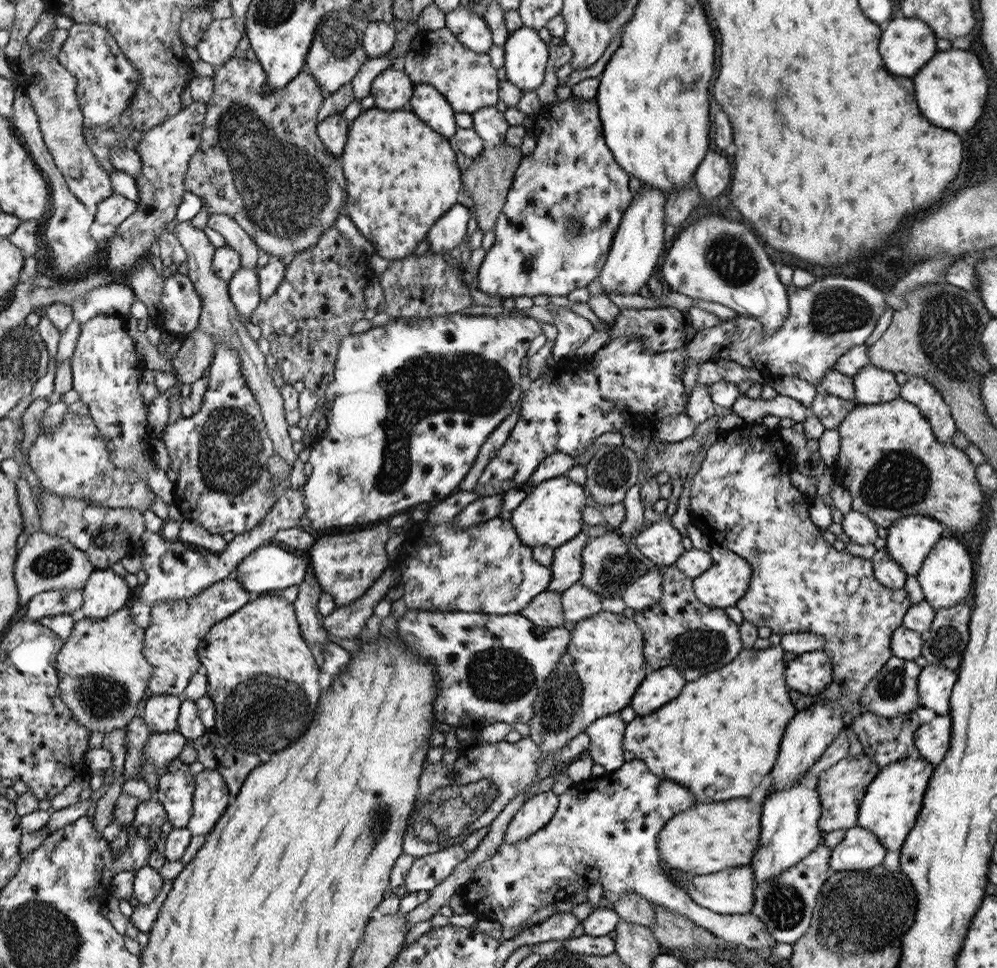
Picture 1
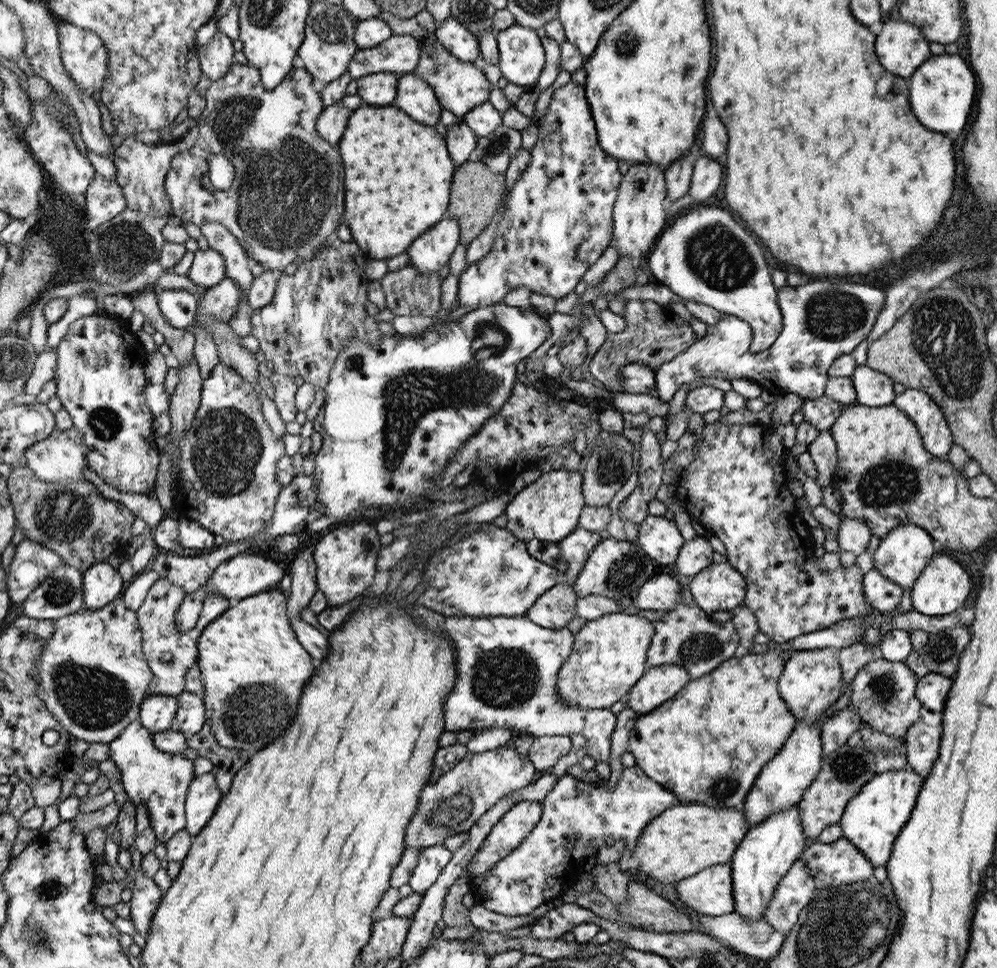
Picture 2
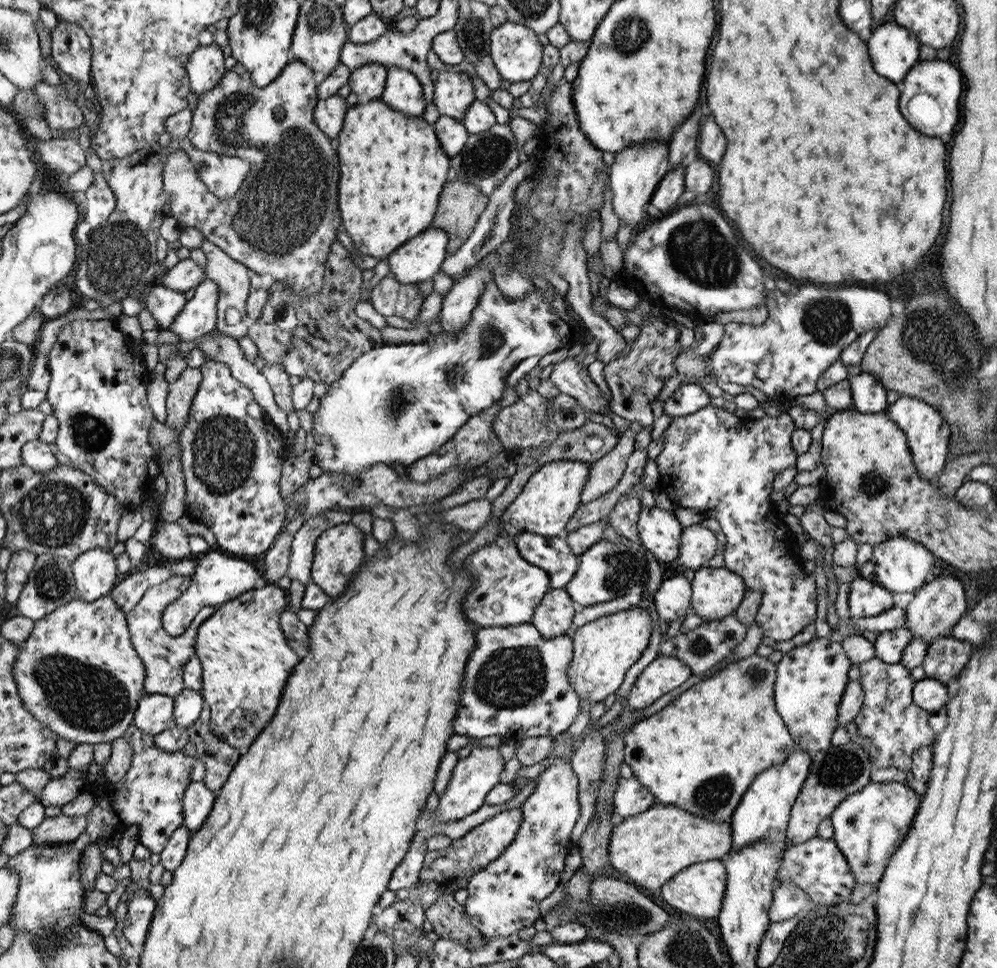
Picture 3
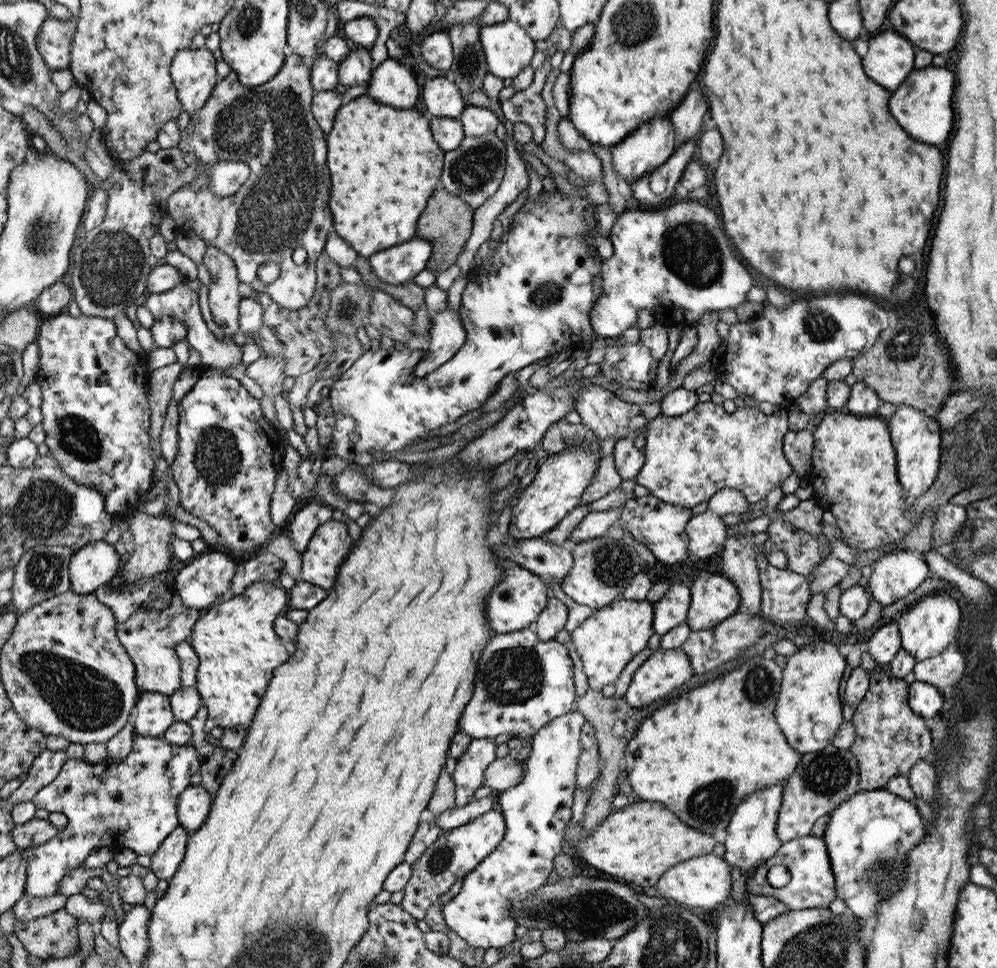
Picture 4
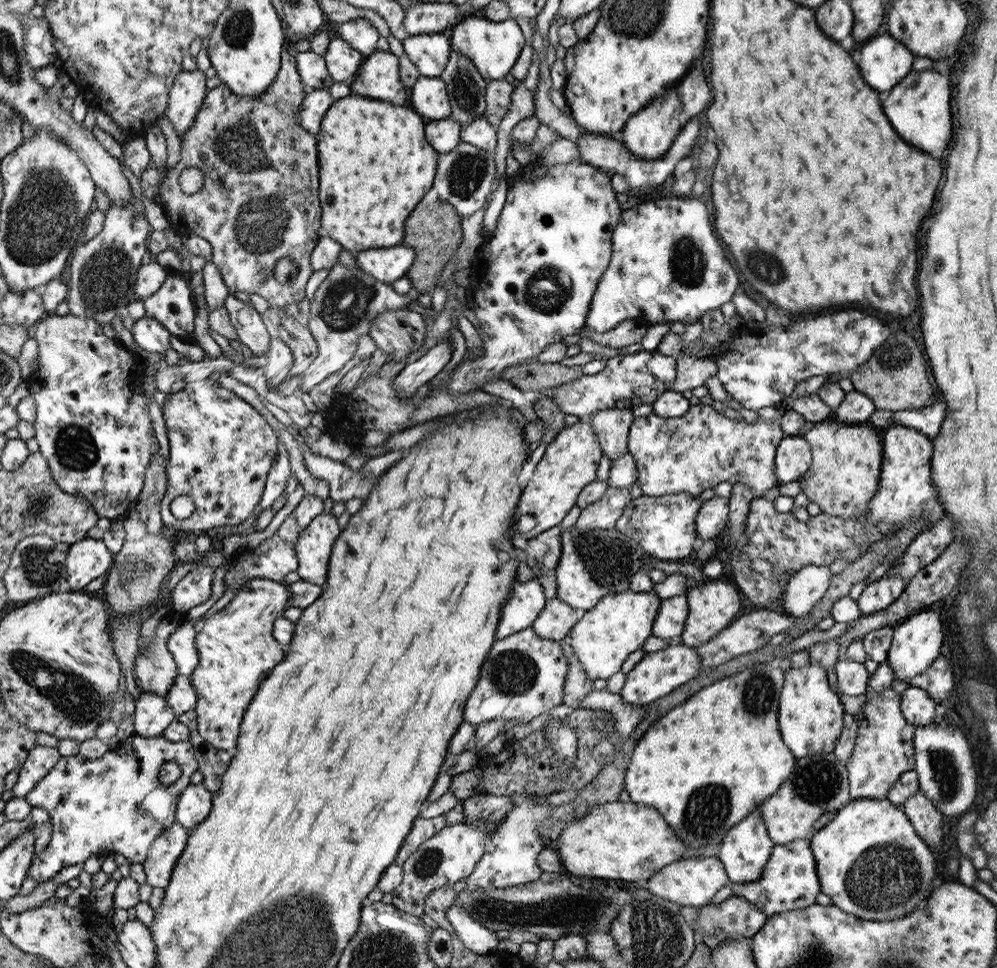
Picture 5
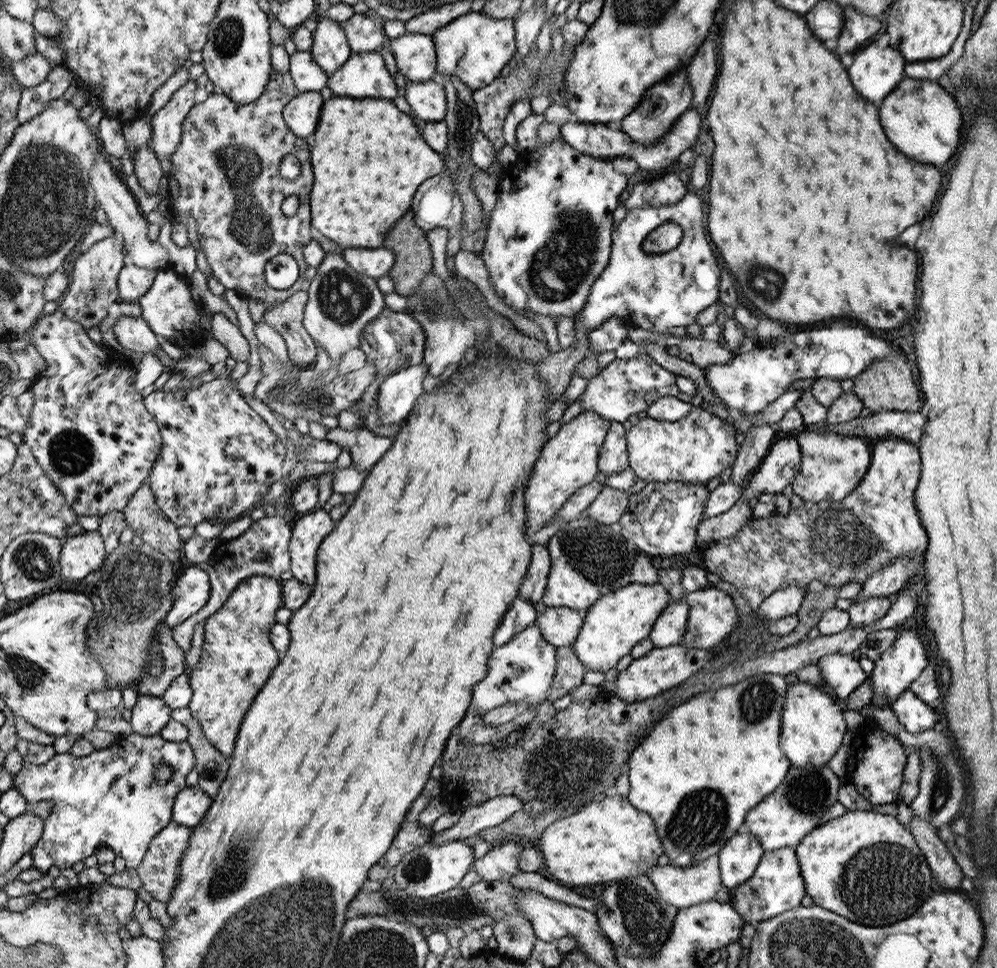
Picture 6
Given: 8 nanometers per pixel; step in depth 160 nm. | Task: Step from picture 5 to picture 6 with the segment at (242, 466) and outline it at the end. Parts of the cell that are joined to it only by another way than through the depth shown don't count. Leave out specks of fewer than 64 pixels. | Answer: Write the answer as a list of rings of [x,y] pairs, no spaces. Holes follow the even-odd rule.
[[[217,378],[202,383],[195,390],[175,388],[165,392],[157,389],[146,396],[145,403],[146,410],[161,427],[164,439],[160,456],[152,465],[146,481],[154,493],[156,504],[177,527],[195,527],[202,520],[216,517],[228,523],[241,518],[262,505],[270,486],[283,477],[286,446],[244,402],[234,380]]]

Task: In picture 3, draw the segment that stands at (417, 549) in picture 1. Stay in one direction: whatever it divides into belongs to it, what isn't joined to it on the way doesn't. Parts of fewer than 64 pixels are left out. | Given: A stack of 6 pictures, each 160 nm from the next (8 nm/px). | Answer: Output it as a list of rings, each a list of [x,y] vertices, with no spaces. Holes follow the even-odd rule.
[[[497,536],[474,554],[471,554],[461,565],[462,570],[473,578],[470,602],[466,602],[464,612],[474,618],[474,625],[516,626],[530,623],[537,606],[551,589],[548,573],[534,564],[526,562],[517,549],[514,537]]]

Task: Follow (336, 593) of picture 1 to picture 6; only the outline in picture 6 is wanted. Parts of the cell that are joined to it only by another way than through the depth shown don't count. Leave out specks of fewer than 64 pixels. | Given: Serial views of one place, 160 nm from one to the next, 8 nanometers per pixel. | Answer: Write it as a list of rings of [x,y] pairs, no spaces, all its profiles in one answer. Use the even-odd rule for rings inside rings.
[[[324,509],[293,517],[288,545],[291,558],[289,570],[298,582],[311,587],[316,582],[317,550],[334,527],[334,520]]]

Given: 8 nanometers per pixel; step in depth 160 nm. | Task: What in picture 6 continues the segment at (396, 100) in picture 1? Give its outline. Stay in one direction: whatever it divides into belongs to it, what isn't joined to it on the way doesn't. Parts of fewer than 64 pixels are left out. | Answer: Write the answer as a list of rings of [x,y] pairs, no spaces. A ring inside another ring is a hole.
[[[323,14],[313,30],[313,43],[309,51],[326,73],[336,72],[352,54],[341,23]]]

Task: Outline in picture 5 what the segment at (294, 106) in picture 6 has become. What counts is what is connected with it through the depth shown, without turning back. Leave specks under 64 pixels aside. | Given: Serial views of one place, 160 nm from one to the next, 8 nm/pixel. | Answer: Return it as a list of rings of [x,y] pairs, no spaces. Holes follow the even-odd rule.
[[[325,89],[308,90],[301,102],[301,109],[297,110],[298,122],[301,122],[301,126],[310,134],[317,135],[321,132],[321,122],[334,101],[330,92]]]

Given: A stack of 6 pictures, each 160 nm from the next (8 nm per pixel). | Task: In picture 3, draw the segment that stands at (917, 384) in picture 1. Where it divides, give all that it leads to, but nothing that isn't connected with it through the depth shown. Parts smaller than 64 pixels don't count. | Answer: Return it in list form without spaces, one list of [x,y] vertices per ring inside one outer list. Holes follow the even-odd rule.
[[[909,396],[900,397],[886,411],[890,420],[893,420],[898,428],[904,431],[919,476],[924,480],[933,480],[942,472],[948,458],[951,434],[947,420],[942,418],[942,415],[927,402]]]

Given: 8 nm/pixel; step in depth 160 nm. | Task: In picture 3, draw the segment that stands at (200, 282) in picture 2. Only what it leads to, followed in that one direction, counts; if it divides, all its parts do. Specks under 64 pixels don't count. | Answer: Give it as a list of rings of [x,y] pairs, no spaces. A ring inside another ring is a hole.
[[[191,258],[180,260],[174,267],[156,279],[158,285],[174,291],[186,292],[200,285],[206,276],[205,267],[196,264]]]

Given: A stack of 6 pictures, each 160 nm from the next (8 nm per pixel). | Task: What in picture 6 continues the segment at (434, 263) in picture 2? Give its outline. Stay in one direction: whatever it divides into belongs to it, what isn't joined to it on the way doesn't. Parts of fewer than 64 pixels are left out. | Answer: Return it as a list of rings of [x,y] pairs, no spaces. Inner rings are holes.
[[[384,246],[376,248],[347,248],[343,259],[350,268],[364,276],[378,278],[389,273],[394,266],[395,254]]]

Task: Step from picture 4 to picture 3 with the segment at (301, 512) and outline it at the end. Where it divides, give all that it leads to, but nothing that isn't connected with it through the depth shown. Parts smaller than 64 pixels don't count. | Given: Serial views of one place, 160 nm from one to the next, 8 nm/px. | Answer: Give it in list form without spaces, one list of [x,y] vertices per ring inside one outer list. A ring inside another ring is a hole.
[[[326,511],[306,519],[291,542],[291,553],[286,576],[292,581],[299,580],[304,586],[311,582],[312,561],[317,538],[333,526],[348,523],[349,513]]]

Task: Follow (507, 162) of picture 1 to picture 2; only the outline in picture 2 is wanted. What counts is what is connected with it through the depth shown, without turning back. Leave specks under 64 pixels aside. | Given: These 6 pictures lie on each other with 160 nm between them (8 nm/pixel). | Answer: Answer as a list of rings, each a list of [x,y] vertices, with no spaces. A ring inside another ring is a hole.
[[[481,161],[462,163],[454,174],[452,192],[449,196],[447,218],[457,220],[459,224],[459,244],[469,245],[485,226],[489,225],[491,218],[496,214],[497,208],[504,199],[505,173],[496,175]]]

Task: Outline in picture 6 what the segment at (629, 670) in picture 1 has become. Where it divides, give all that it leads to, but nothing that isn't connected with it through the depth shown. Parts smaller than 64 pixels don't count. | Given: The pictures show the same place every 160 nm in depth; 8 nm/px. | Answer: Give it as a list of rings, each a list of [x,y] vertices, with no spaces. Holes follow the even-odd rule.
[[[630,583],[610,594],[606,594],[586,610],[582,628],[572,647],[575,655],[583,662],[586,670],[606,672],[618,664],[620,658],[630,654],[630,650],[644,640],[653,630],[657,618],[669,605],[670,596],[666,587],[654,584]]]

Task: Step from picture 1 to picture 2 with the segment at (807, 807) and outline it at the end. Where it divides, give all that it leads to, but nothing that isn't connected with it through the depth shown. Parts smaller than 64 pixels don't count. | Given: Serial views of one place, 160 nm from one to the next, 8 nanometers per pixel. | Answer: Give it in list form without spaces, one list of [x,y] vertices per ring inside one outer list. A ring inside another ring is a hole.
[[[796,804],[786,811],[768,817],[749,830],[745,840],[733,854],[730,866],[733,869],[733,894],[737,898],[735,912],[742,919],[763,920],[781,878],[789,872],[811,842],[806,840],[805,828],[800,821],[801,816]]]

